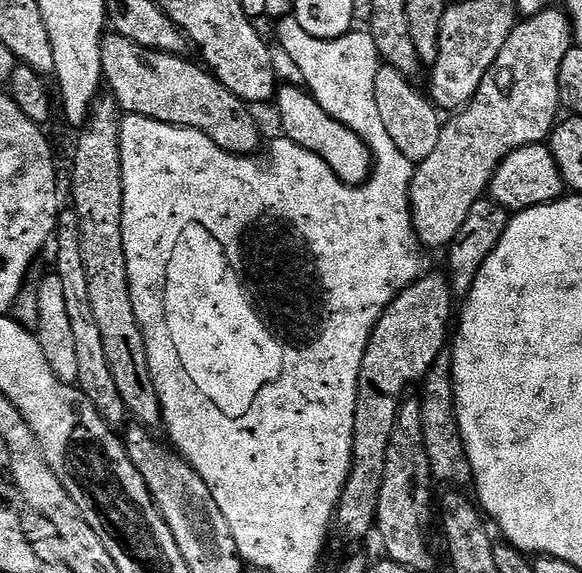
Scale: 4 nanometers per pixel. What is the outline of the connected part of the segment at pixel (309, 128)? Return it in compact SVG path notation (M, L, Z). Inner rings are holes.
M281 87L274 97L274 105L280 111L280 124L284 127L283 135L293 140L298 146L318 154L334 170L334 174L344 184L365 184L372 175L372 151L342 122L335 120L319 102L303 87Z

